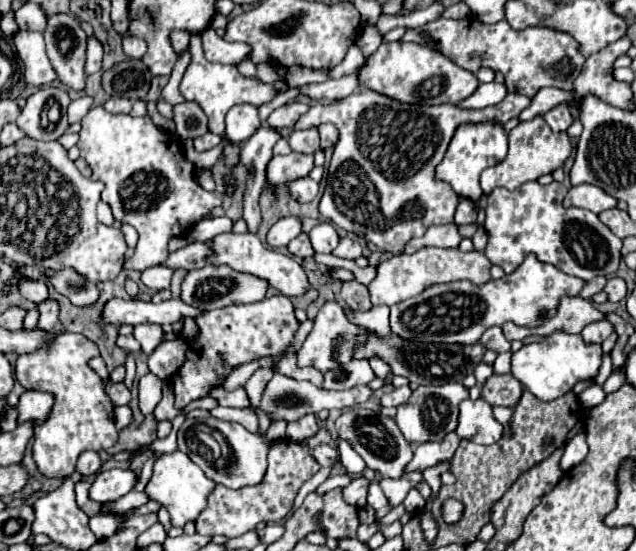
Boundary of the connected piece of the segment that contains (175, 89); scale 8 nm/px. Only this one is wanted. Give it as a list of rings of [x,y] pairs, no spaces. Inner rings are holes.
[[[189,51],[179,53],[179,61],[177,61],[177,65],[175,65],[171,77],[169,77],[169,83],[165,85],[165,89],[162,89],[161,97],[163,97],[163,101],[167,101],[169,105],[185,103],[185,99],[183,99],[183,95],[181,95],[181,91],[179,91],[179,83],[181,83],[181,77],[183,77],[189,61],[191,61],[191,59],[189,59]]]

